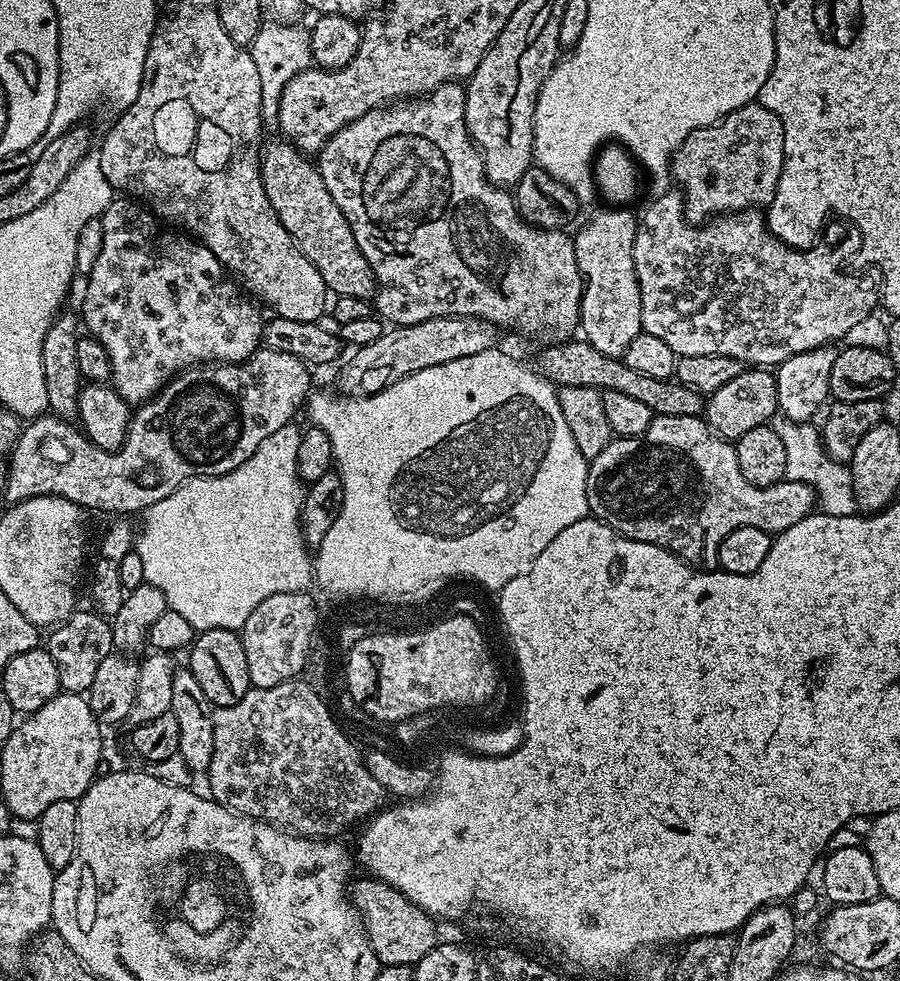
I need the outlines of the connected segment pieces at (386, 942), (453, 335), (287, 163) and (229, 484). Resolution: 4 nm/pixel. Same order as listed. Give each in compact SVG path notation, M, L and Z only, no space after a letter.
M373 876L356 879L349 887L349 899L363 922L375 956L381 965L417 965L439 943L435 917L410 902L396 888L382 883Z
M443 316L430 318L426 322L417 324L401 324L389 327L366 346L355 349L352 361L340 372L339 391L346 396L373 396L384 388L394 386L394 382L402 382L410 374L418 374L418 370L426 370L430 366L442 366L442 362L454 362L454 358L466 358L470 354L482 354L482 350L497 347L498 329L489 320L479 320L473 316Z
M283 138L265 139L260 154L260 177L266 198L270 198L270 206L274 206L278 222L286 226L292 241L300 247L302 254L306 254L306 258L310 258L310 262L314 262L318 274L322 274L322 282L333 297L371 301L376 295L376 275L366 262L358 242L354 242L346 214L342 214L342 210L338 210L338 202L330 198L330 190L326 190L326 182L322 182L319 167L308 160L311 159L305 153Z
M295 423L282 426L282 430L274 430L262 446L242 466L230 470L221 476L191 476L185 480L174 494L166 494L162 502L154 502L154 506L144 509L142 519L144 519L144 529L139 529L138 539L135 541L134 550L142 558L142 570L144 571L144 582L150 586L158 586L162 594L166 594L166 602L171 611L182 614L186 622L195 628L197 633L215 628L230 628L233 630L243 629L246 618L254 614L256 607L266 598L274 594L286 594L287 592L303 592L311 585L314 580L314 560L310 555L309 545L305 544L304 536L300 533L300 511L304 505L304 493L306 485L298 474L298 442L300 441L301 429Z

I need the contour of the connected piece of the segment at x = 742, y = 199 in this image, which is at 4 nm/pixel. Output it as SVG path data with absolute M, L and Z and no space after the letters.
M753 102L742 106L738 110L734 110L729 116L724 116L718 124L711 124L705 128L696 128L689 134L689 136L682 142L682 146L678 146L678 150L672 155L672 178L678 185L679 191L682 193L684 201L684 215L694 224L703 224L715 217L733 212L742 212L745 210L755 209L756 204L767 206L772 203L774 194L780 187L780 175L782 174L782 162L784 161L784 131L782 130L782 122L778 118L778 114L774 114L767 108L765 104Z

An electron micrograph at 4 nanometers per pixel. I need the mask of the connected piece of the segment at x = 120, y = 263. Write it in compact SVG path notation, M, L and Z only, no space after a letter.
M113 198L99 221L102 250L98 252L98 262L86 274L88 285L84 288L82 324L106 346L112 367L111 387L128 405L145 404L185 368L215 363L241 364L257 352L264 338L265 317L260 317L261 309L245 295L235 279L220 280L222 265L205 244L165 226L132 198Z

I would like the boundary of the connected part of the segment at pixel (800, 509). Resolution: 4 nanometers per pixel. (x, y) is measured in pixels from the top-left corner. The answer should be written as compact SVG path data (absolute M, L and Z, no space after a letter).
M653 415L650 426L643 434L640 436L616 436L606 446L606 450L602 450L602 454L594 457L588 466L588 510L593 517L603 520L604 523L609 524L616 532L621 532L626 538L662 546L668 552L673 552L679 560L685 560L692 567L705 570L717 567L718 546L722 546L722 538L726 538L726 534L731 534L733 530L738 530L738 526L758 526L758 530L766 530L775 534L794 526L794 522L802 522L802 518L811 516L816 507L816 492L806 482L785 478L778 481L777 484L771 484L765 488L754 486L754 482L746 482L746 478L742 478L742 470L738 470L735 447L729 441L723 440L717 432L712 430L707 420L700 416Z

